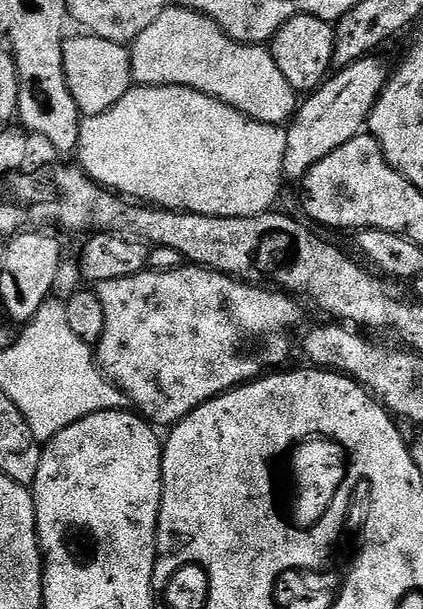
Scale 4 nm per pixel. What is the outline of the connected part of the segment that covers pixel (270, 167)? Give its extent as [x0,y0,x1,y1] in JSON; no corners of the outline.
[78,84,286,218]

